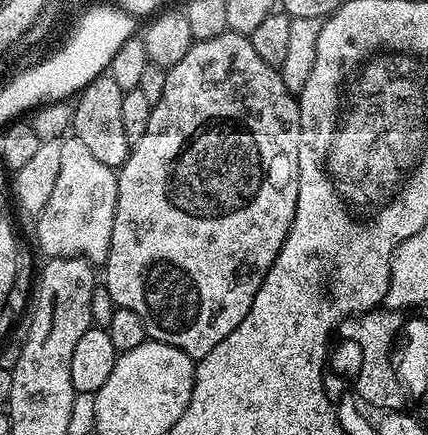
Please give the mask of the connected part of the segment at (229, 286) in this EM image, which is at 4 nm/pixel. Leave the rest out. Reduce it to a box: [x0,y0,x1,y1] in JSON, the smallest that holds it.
[103,30,301,361]

